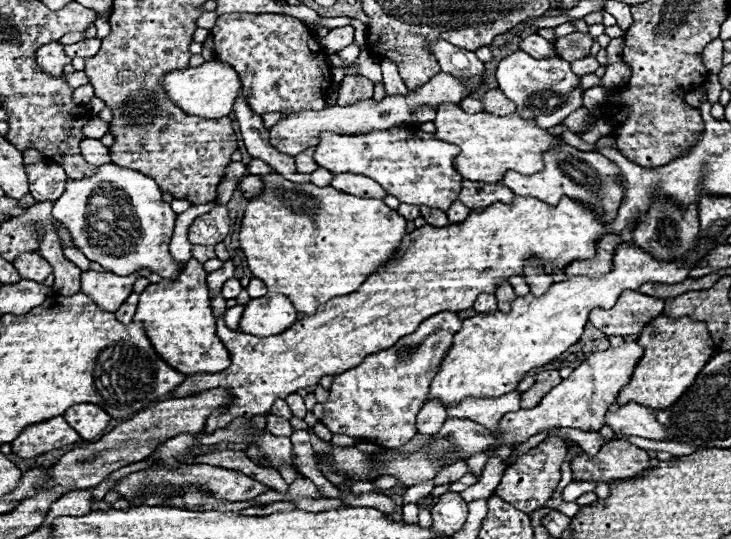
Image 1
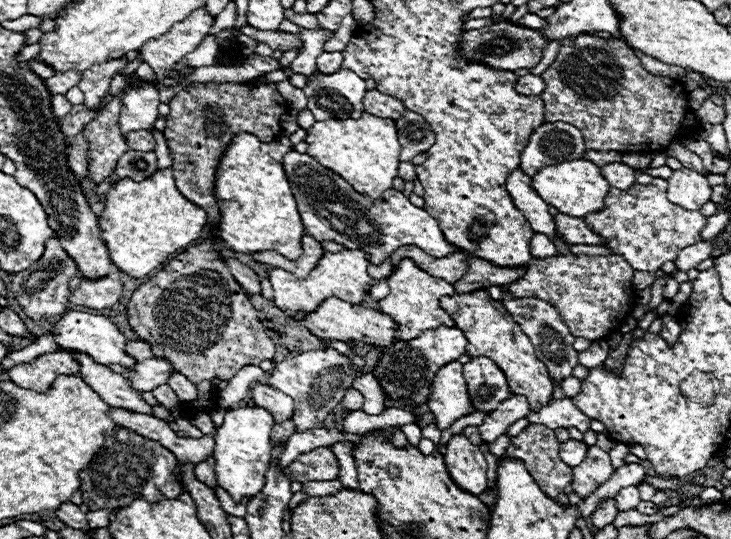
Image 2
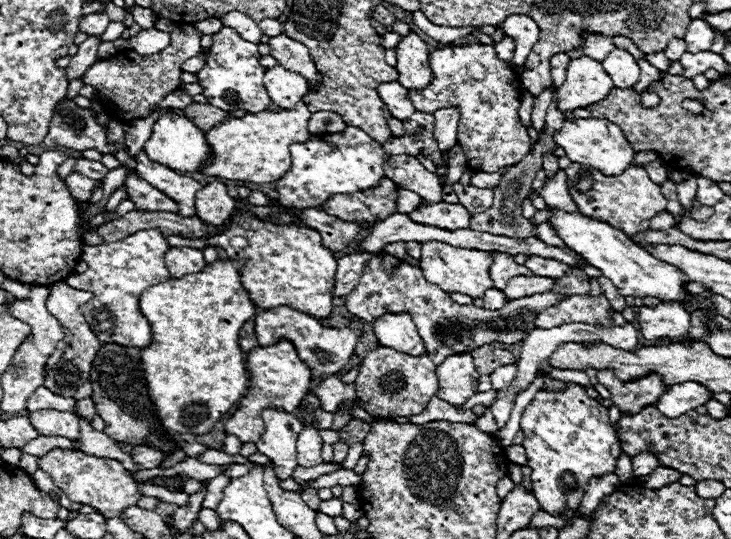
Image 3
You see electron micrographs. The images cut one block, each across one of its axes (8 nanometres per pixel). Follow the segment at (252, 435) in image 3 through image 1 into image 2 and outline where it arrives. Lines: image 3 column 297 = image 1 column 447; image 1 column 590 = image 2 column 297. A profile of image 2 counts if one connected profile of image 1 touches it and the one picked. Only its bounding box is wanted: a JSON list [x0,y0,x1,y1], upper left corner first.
[270,250,372,316]

